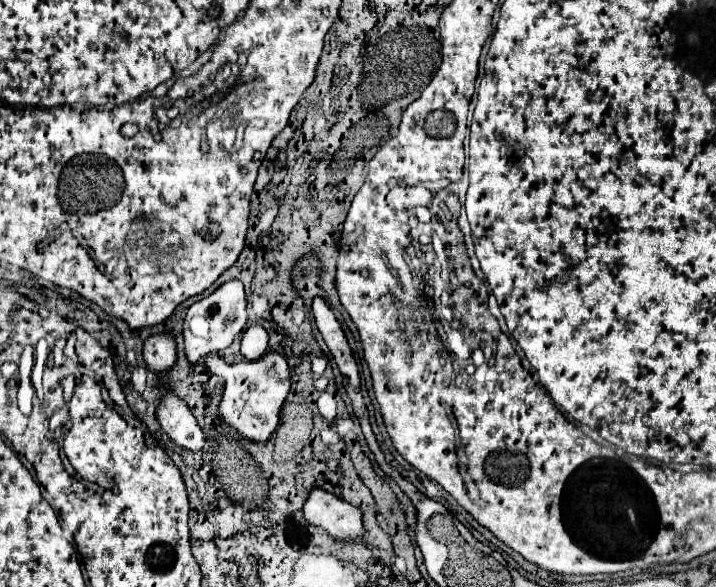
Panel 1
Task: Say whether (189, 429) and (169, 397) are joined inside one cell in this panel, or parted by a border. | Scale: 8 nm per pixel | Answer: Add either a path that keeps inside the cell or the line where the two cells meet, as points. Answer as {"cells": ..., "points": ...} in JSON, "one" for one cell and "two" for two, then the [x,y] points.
{"cells":"one","points":[[181,412]]}

